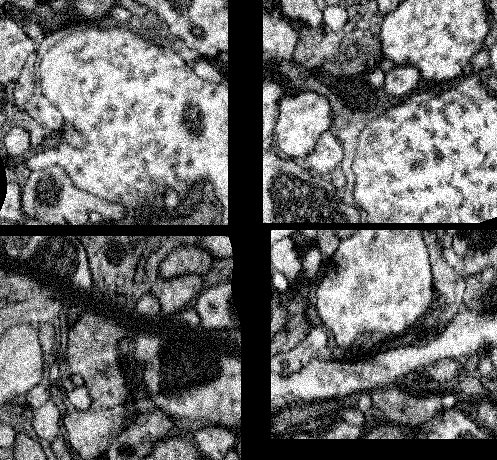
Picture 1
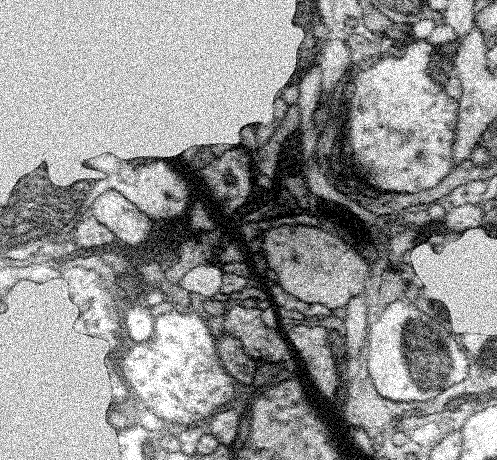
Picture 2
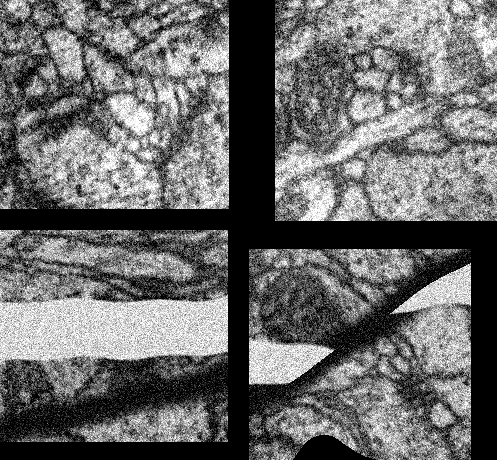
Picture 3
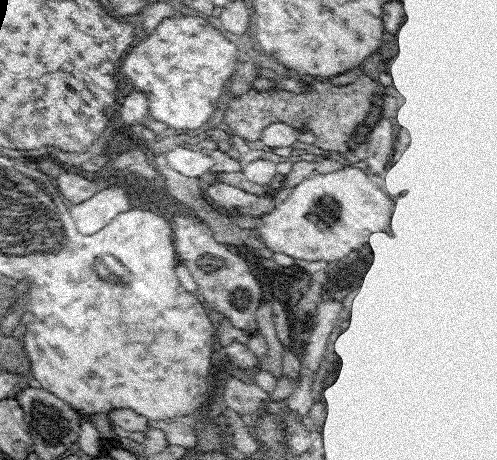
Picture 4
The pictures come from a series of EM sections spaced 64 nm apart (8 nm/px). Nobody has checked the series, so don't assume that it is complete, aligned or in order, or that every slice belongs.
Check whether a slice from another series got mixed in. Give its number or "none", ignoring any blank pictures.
3

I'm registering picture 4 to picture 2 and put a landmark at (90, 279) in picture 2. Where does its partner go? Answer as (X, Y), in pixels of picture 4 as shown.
(80, 144)

